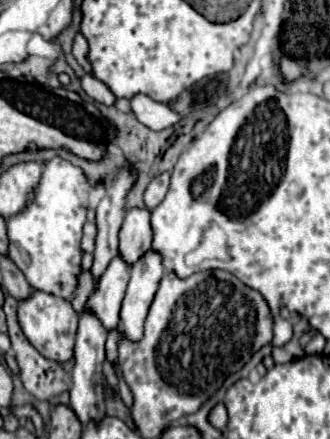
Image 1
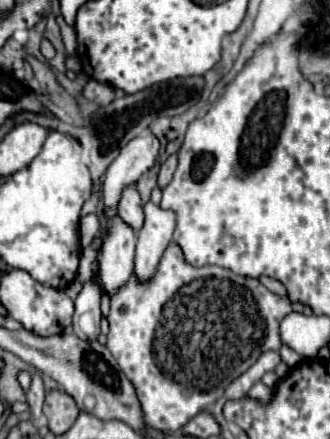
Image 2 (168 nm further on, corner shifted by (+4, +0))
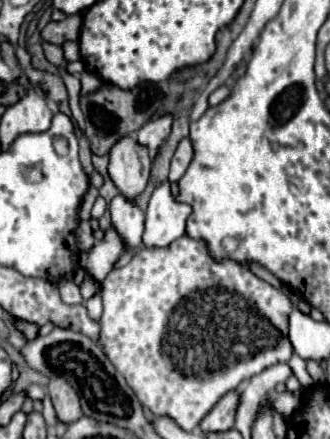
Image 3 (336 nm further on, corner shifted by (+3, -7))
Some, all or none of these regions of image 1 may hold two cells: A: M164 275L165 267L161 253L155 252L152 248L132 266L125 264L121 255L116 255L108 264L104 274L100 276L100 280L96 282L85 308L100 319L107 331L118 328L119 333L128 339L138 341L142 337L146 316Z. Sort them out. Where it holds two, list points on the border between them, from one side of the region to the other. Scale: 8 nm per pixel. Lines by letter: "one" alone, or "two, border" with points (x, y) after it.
A: two, border (131, 266), (124, 296), (120, 302), (120, 322), (117, 327)

